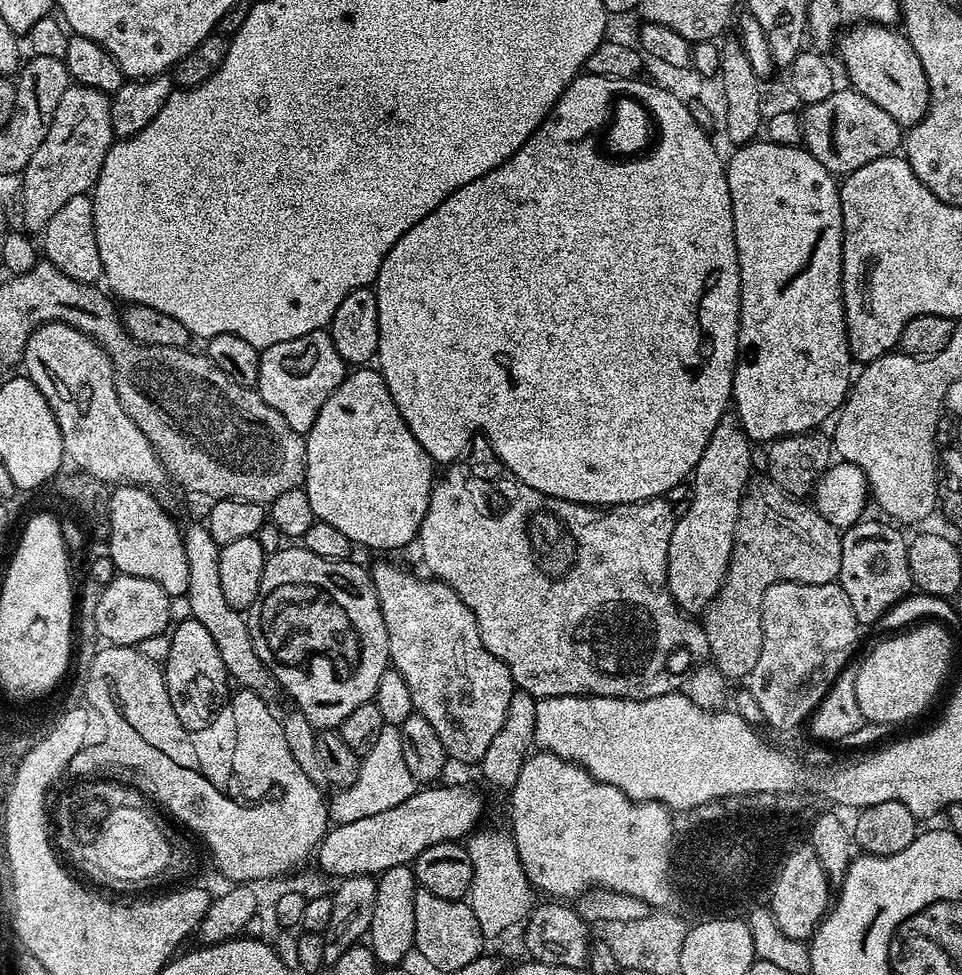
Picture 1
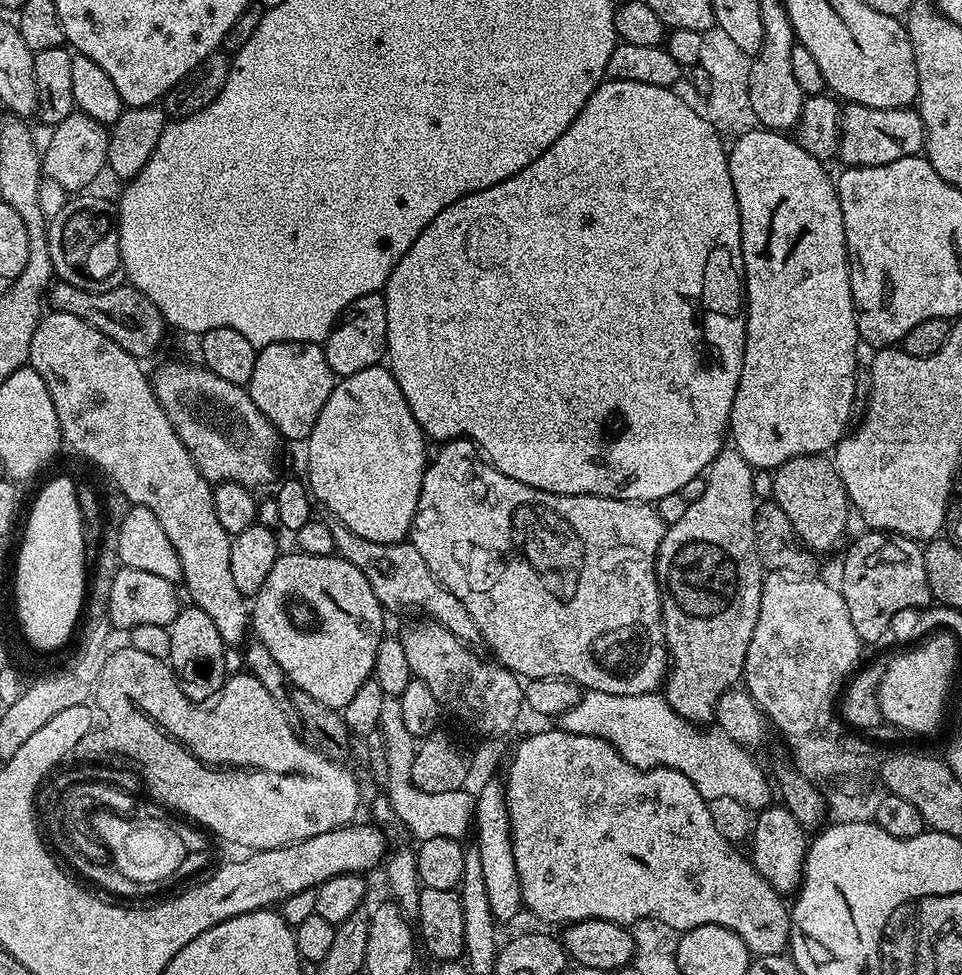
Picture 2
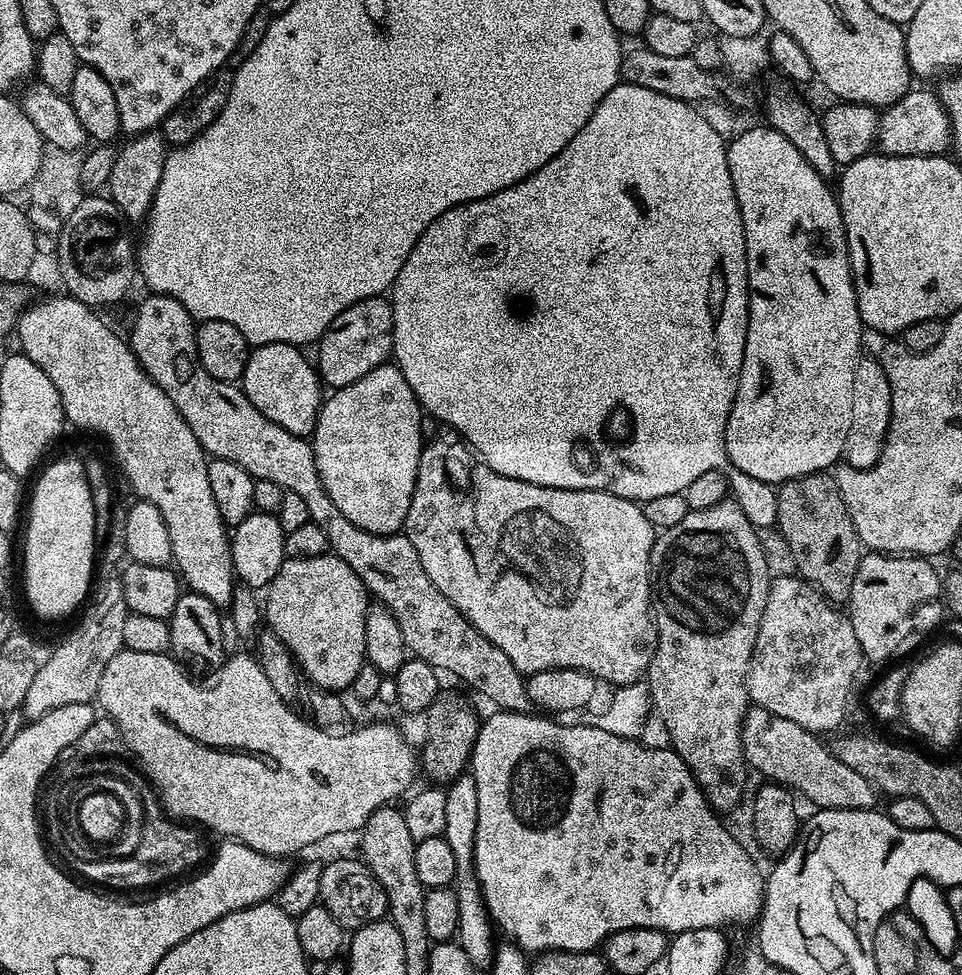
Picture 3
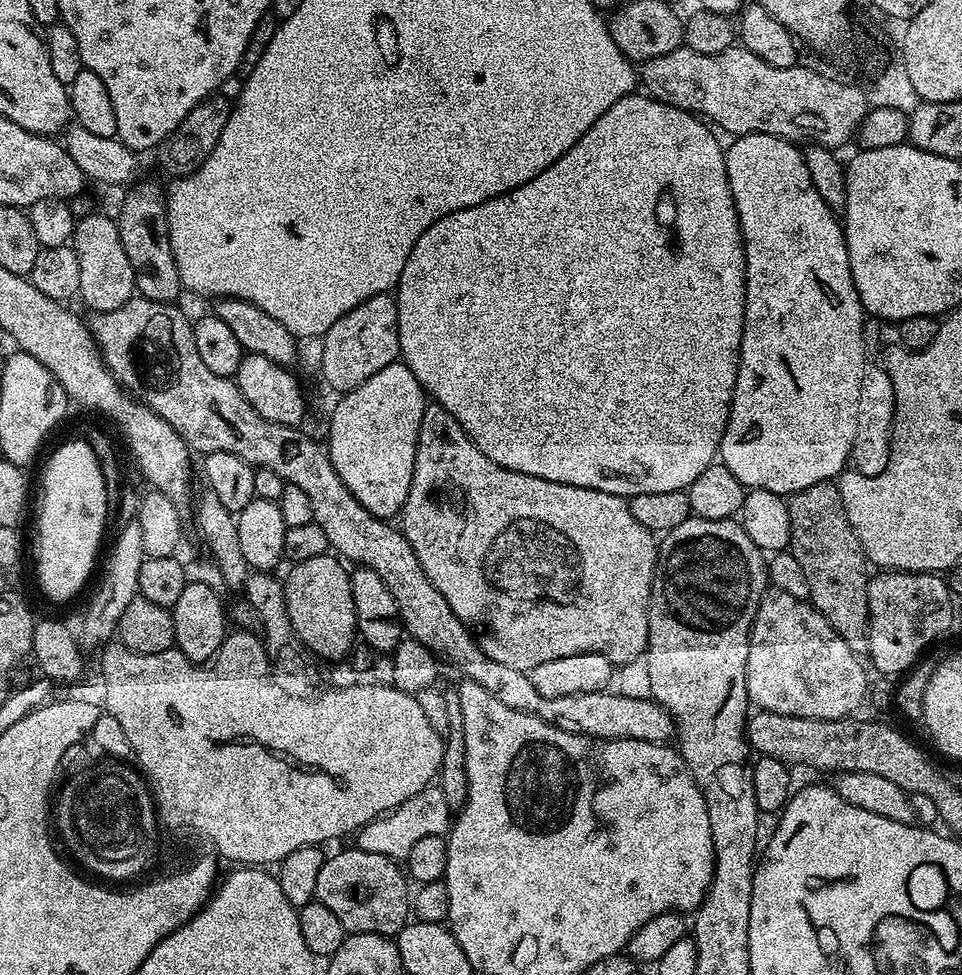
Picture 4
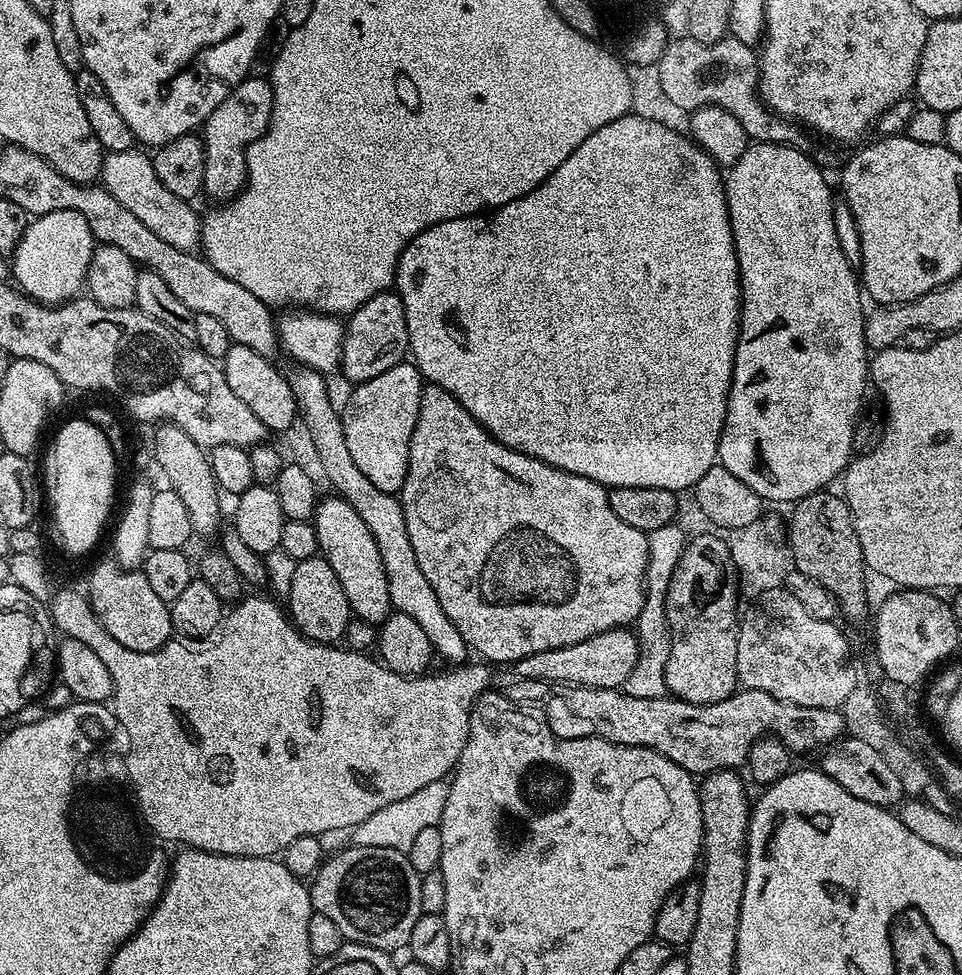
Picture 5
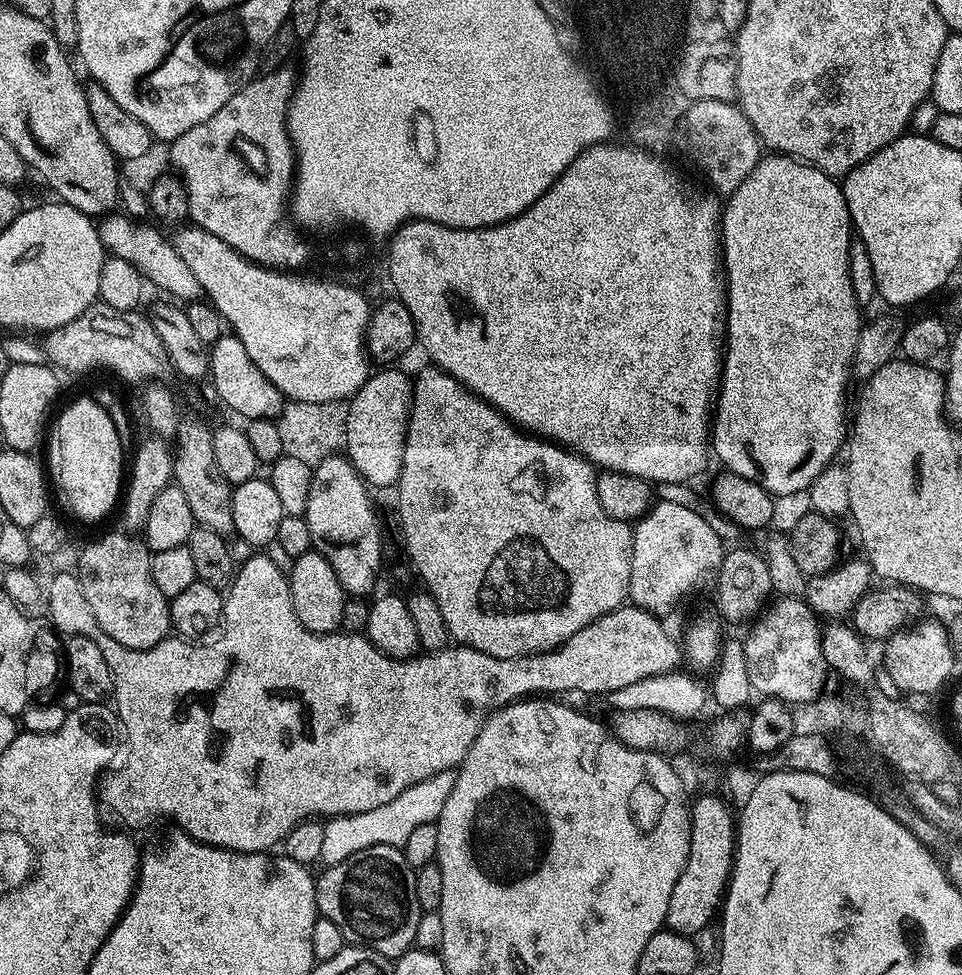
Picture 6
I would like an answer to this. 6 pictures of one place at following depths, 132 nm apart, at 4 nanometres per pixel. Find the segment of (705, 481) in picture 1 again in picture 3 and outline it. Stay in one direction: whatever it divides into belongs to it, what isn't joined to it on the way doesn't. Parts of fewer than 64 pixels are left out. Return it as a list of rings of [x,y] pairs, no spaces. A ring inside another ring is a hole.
[[[725,498],[708,509],[689,510],[686,518],[682,518],[682,522],[678,522],[678,526],[670,526],[670,530],[660,532],[652,547],[650,572],[654,577],[656,649],[646,673],[648,695],[652,698],[655,715],[657,717],[660,715],[660,720],[664,723],[669,738],[672,739],[670,741],[672,751],[679,754],[682,762],[686,762],[686,766],[692,772],[692,777],[700,783],[704,797],[720,814],[725,814],[724,812],[739,806],[740,799],[744,796],[744,783],[747,782],[748,776],[750,777],[748,761],[744,758],[744,747],[742,746],[742,726],[744,725],[744,716],[750,707],[748,671],[754,654],[754,642],[758,638],[758,626],[762,622],[762,610],[766,610],[766,594],[770,583],[770,573],[760,545],[761,539],[761,533],[751,524],[750,519],[746,518],[746,514],[742,512],[735,499]]]

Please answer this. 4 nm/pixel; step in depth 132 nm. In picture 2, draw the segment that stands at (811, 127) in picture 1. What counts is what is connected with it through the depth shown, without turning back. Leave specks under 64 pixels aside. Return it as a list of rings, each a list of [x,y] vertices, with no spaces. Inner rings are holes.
[[[848,104],[840,117],[839,159],[859,170],[862,166],[898,164],[902,158],[921,155],[924,146],[924,123],[915,107],[871,108]]]

